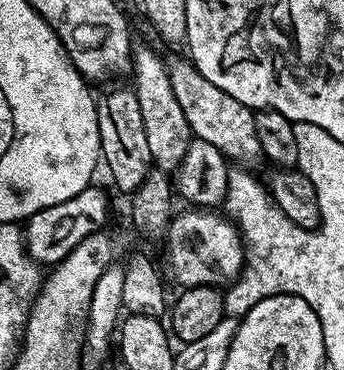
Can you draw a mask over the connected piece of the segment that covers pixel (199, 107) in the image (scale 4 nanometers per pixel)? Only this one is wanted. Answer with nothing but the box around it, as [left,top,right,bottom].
[168,58,264,169]

